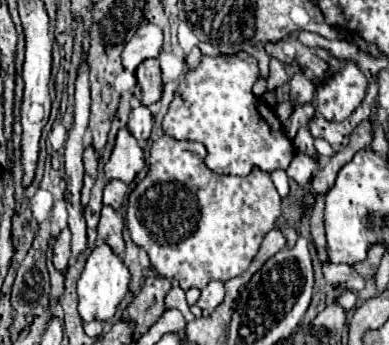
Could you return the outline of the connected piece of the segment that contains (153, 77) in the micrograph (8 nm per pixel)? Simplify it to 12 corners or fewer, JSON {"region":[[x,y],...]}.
{"region":[[144,60],[136,68],[134,96],[150,106],[162,96],[160,64]]}

